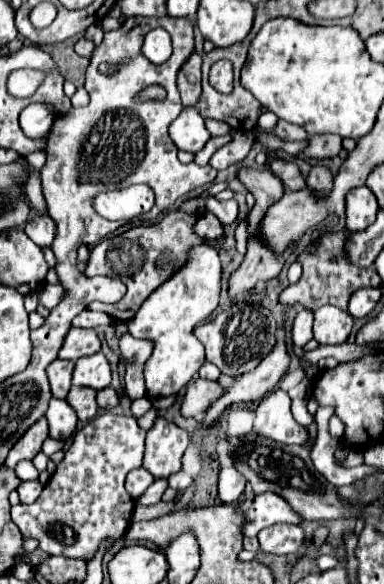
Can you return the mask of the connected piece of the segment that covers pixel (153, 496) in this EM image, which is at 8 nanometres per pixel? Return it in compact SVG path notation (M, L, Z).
M156 479L156 481L146 489L146 495L140 497L138 503L142 503L142 505L154 505L154 503L158 503L160 497L162 497L162 493L166 491L166 487L168 487L168 479Z

